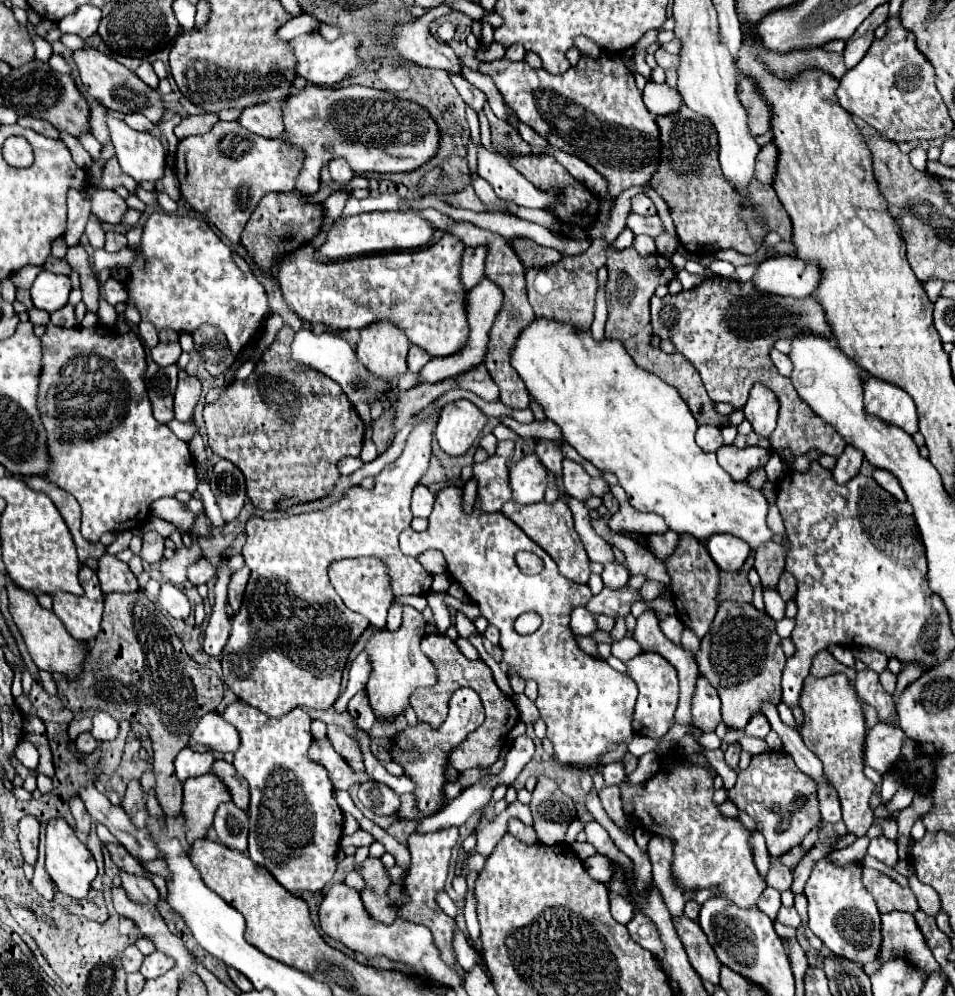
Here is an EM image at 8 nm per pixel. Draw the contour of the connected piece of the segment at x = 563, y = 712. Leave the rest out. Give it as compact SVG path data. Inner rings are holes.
M447 486L435 498L427 530L403 530L399 540L401 550L413 558L431 548L443 552L449 576L461 584L489 624L501 632L499 646L509 672L519 674L523 680L537 682L539 696L535 704L547 724L547 738L551 740L555 760L561 766L599 772L601 758L609 752L611 744L629 744L633 740L635 730L631 722L637 700L635 682L613 670L607 662L585 654L577 646L577 638L569 626L571 610L587 606L591 600L593 594L589 586L561 576L549 554L529 540L527 534L523 534L523 530L503 512L485 512L479 508L479 502L475 502L471 512L465 512L463 488ZM519 550L535 552L545 564L543 572L537 576L523 574L515 562ZM529 610L537 612L543 618L543 624L535 634L521 636L513 630L513 622L519 614Z

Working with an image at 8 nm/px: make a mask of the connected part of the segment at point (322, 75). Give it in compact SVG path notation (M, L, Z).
M309 32L295 38L293 48L297 54L297 74L317 86L335 86L357 66L357 48L353 36L341 36L335 42L327 42L319 32Z

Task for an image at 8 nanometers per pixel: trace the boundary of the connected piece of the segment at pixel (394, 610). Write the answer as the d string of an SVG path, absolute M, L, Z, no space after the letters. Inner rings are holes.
M391 604L389 618L387 618L387 628L389 630L397 630L399 628L399 624L401 624L401 612L403 612L401 604Z

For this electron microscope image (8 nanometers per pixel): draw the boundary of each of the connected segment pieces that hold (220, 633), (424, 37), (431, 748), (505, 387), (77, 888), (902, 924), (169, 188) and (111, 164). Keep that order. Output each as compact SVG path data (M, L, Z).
M225 562L219 566L219 578L215 582L215 606L213 614L209 618L209 626L205 630L205 640L203 640L203 652L209 656L219 656L223 646L227 644L229 632L231 632L231 620L225 612L227 606L227 584L229 584L229 572L225 570Z
M441 4L433 10L429 10L423 18L419 18L413 24L405 24L397 30L395 46L401 56L407 60L419 64L419 66L435 66L449 72L461 72L461 62L457 54L447 46L437 42L429 32L429 22L441 14L451 14L453 8L447 4Z
M459 688L453 694L453 704L449 704L449 716L447 720L441 724L439 730L433 730L431 726L425 724L417 724L417 726L409 726L403 734L399 734L395 738L393 750L391 750L391 758L401 764L405 768L405 774L417 784L417 802L419 802L419 810L423 812L423 816L431 816L439 804L443 802L443 784L445 780L445 766L447 766L447 758L449 752L461 744L469 732L473 732L477 726L483 724L485 712L483 712L483 704L481 698L477 696L475 690L471 688Z
M433 208L421 210L421 216L435 228L435 230L443 230L449 232L457 238L461 238L461 242L465 242L465 246L485 246L487 248L487 258L485 258L485 278L489 278L493 284L497 284L503 290L503 306L497 314L497 320L491 328L491 340L489 340L489 350L485 356L485 366L491 374L491 378L497 382L499 390L501 390L501 402L511 406L511 408L529 408L529 394L525 390L525 384L521 382L521 378L515 374L513 368L509 368L509 354L511 348L519 336L519 332L531 322L531 318L535 318L529 302L527 302L527 290L525 290L525 268L523 264L517 260L511 244L489 230L477 228L471 222L457 222L453 218L449 218L447 214L441 214Z
M53 818L47 824L47 832L45 832L45 869L49 872L49 876L55 886L71 896L71 898L85 898L89 892L91 882L97 876L97 864L93 854L89 852L89 848L85 844L79 842L79 838L75 836L75 830L63 820L63 818Z
M907 912L881 914L881 936L883 938L881 938L879 956L871 964L863 966L869 976L879 972L883 962L891 960L891 956L909 958L909 962L925 976L939 974L937 960L933 958L913 914Z
M167 168L165 176L155 182L155 190L169 194L169 198L173 198L175 202L181 200L181 190L179 190L179 184L177 184L177 176L175 176L175 172L171 168Z
M111 158L111 160L107 160L107 164L103 168L103 176L99 178L97 188L117 188L117 186L125 186L131 194L135 194L135 190L137 190L137 182L121 170L121 166L115 158Z

